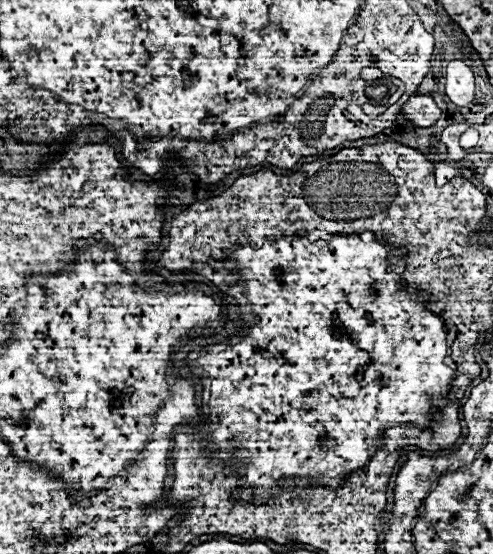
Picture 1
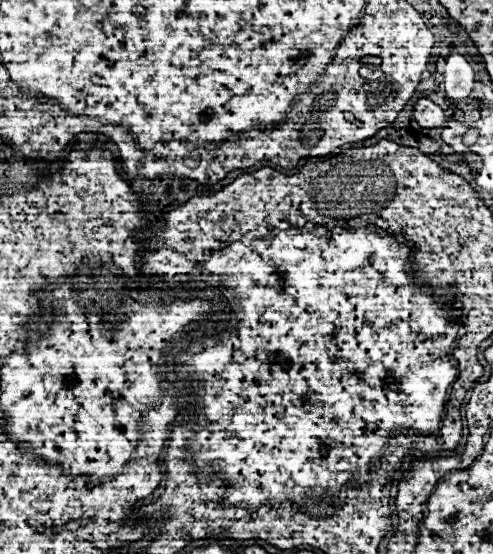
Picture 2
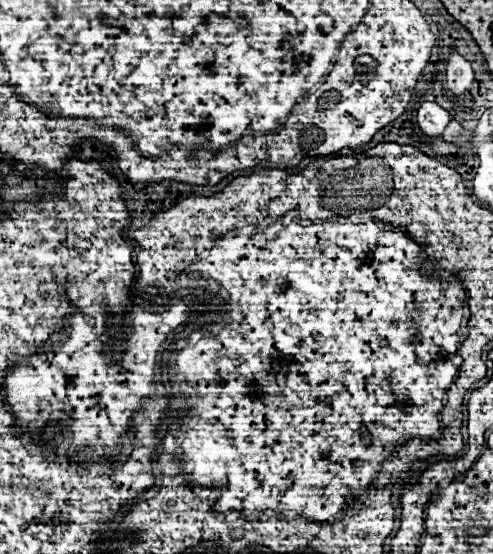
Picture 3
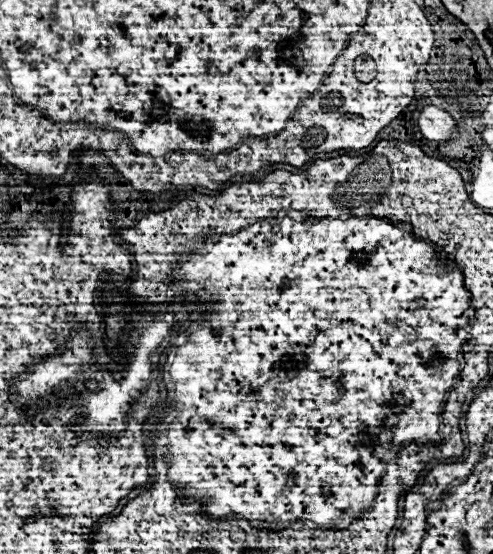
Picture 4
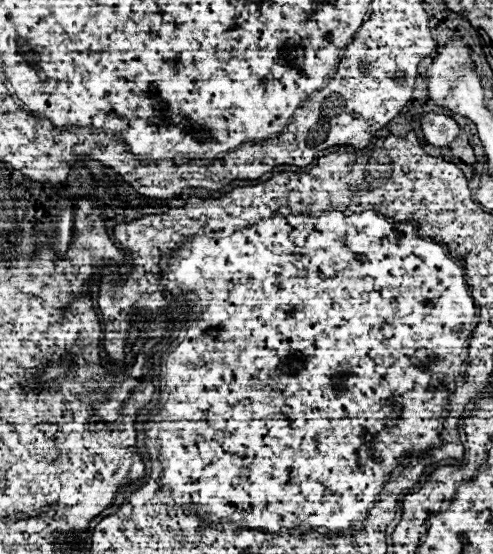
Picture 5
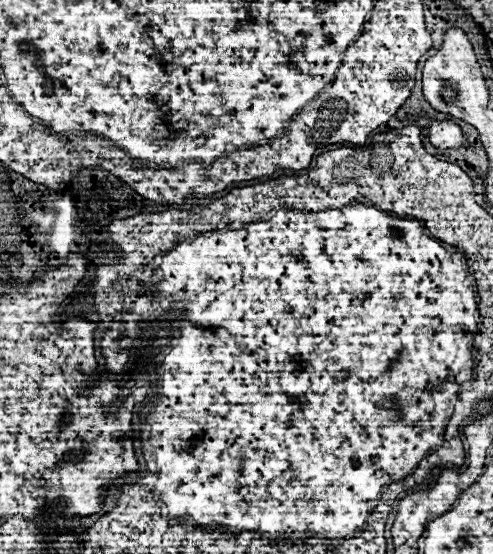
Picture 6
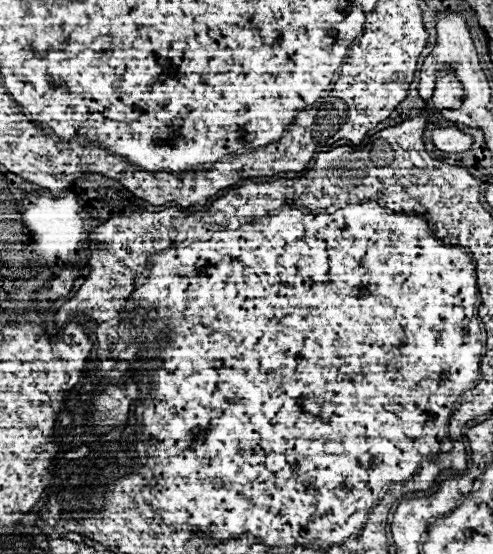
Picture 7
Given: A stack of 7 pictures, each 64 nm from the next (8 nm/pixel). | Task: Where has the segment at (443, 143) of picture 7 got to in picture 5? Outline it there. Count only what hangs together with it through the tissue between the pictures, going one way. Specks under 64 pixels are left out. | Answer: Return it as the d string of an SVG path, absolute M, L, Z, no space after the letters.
M426 112L420 120L420 126L426 142L430 142L432 146L448 146L458 138L460 132L458 124L450 116L438 112Z

